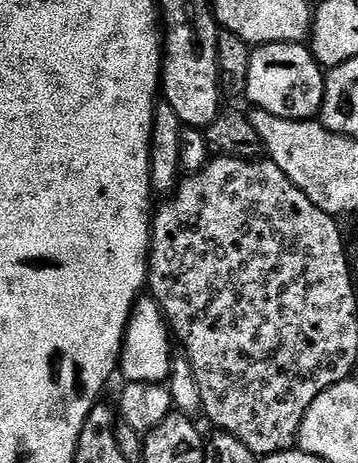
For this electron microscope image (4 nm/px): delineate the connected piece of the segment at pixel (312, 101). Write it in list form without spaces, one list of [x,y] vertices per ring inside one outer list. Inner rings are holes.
[[[306,43],[298,44],[260,44],[249,58],[249,82],[246,99],[252,100],[255,108],[265,110],[269,114],[277,114],[277,118],[286,120],[315,120],[323,111],[324,69],[315,60],[310,47]]]

